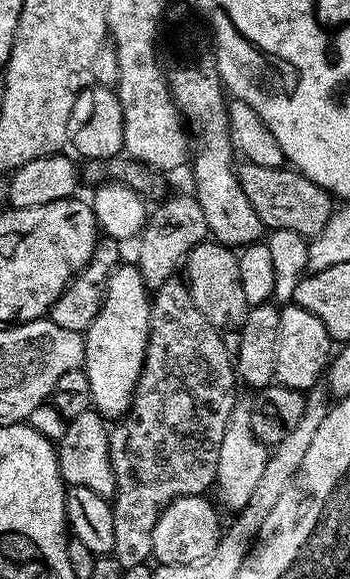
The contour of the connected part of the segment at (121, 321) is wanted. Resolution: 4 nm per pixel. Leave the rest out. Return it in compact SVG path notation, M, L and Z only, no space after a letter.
M122 263L107 282L105 301L99 314L95 314L95 322L83 333L83 371L87 374L87 382L91 382L93 408L106 418L120 418L133 407L133 395L147 354L150 303L150 289L145 287L137 267Z

